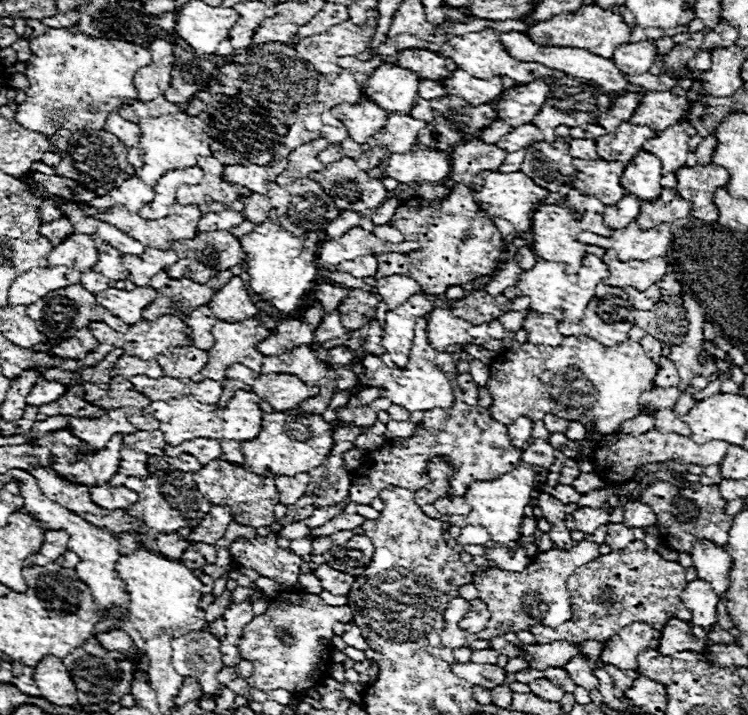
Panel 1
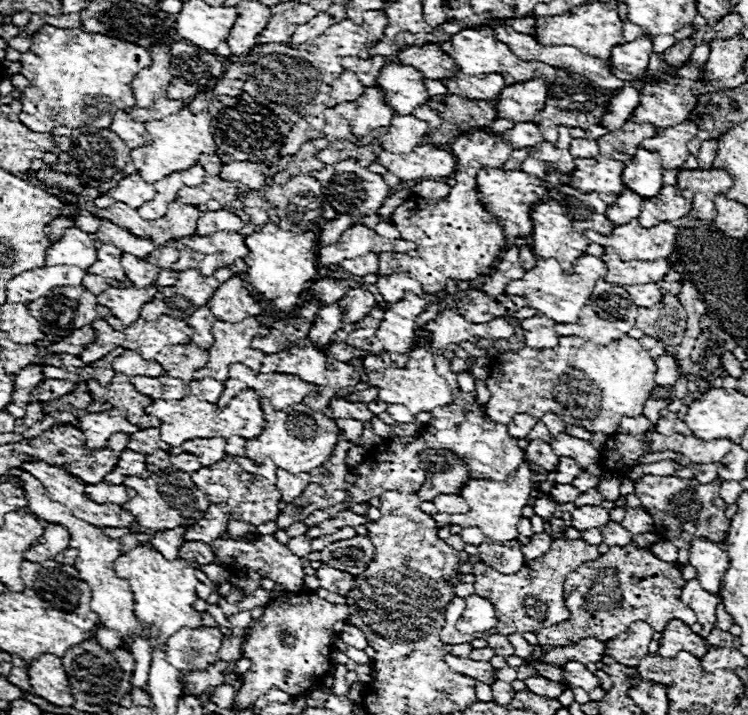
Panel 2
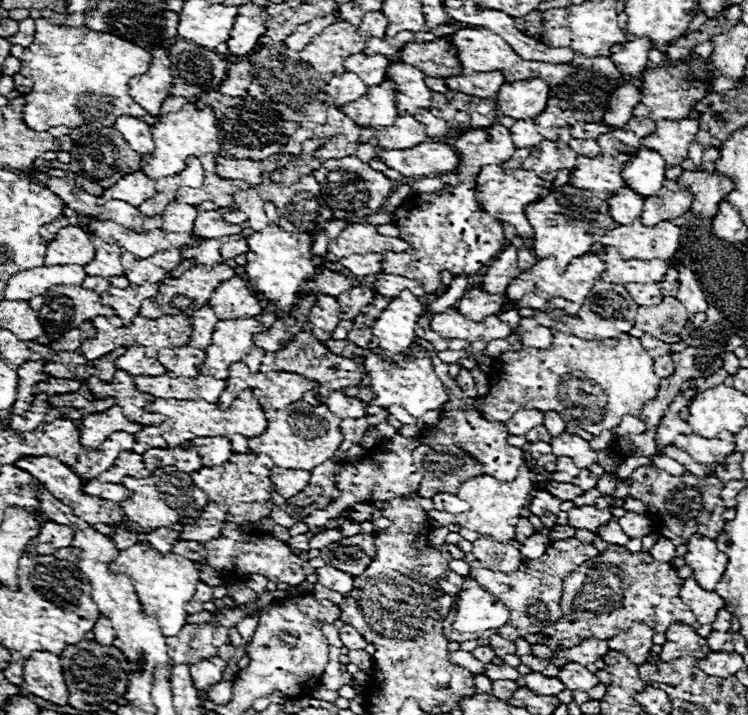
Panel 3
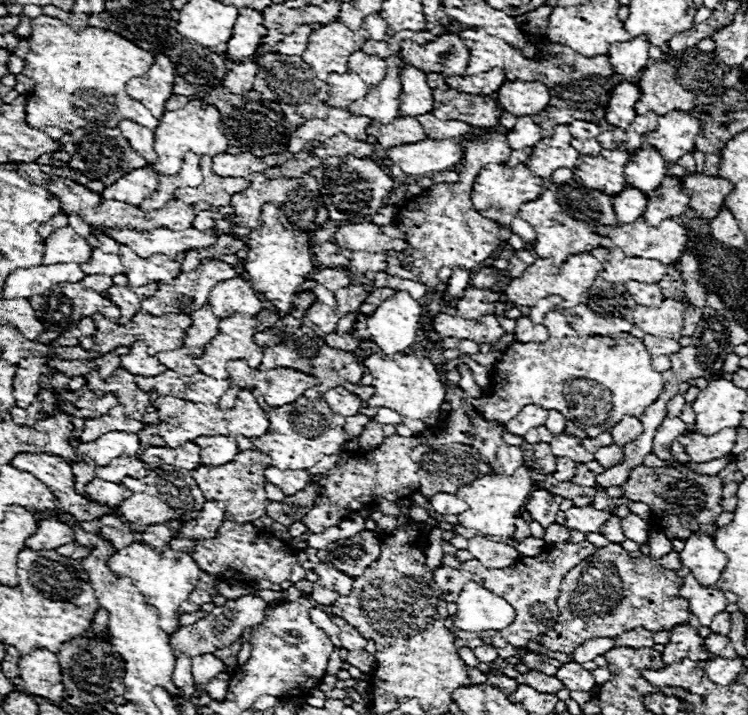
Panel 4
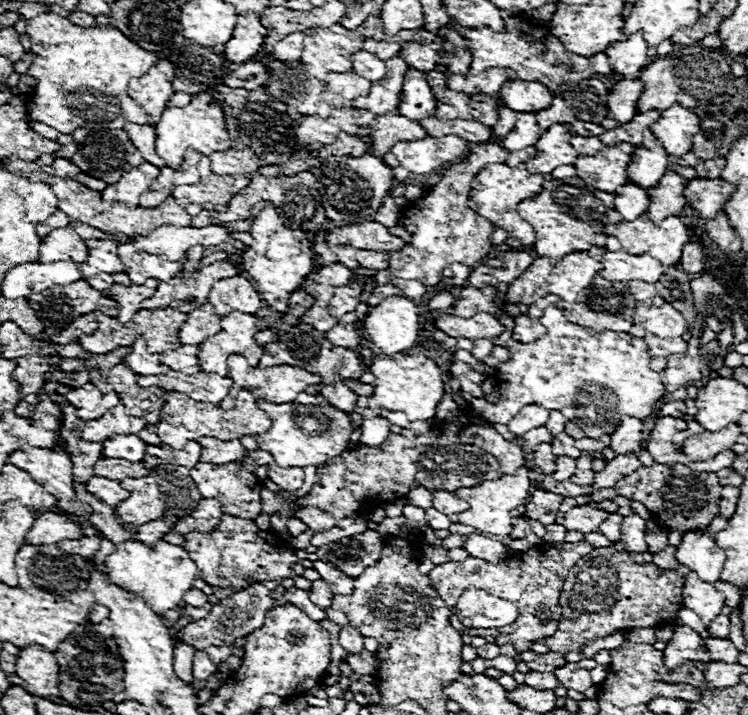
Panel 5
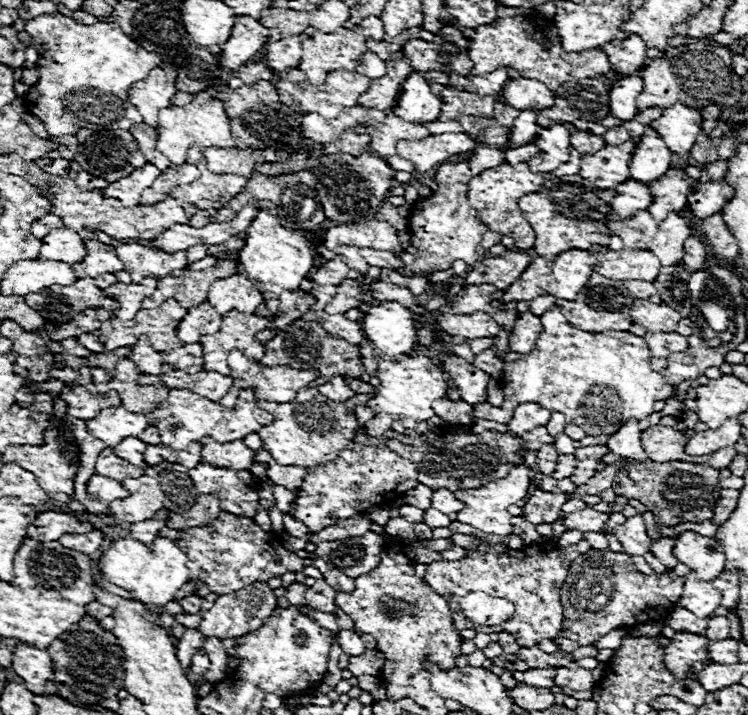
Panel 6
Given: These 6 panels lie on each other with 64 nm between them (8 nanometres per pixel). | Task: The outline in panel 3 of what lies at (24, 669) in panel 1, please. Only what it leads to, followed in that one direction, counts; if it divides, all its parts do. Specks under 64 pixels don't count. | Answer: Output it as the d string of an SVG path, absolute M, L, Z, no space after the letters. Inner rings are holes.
M12 652L12 662L10 662L10 666L4 670L4 676L12 682L12 684L18 684L18 686L22 686L24 684L24 672L22 672L22 656L18 654L18 652Z

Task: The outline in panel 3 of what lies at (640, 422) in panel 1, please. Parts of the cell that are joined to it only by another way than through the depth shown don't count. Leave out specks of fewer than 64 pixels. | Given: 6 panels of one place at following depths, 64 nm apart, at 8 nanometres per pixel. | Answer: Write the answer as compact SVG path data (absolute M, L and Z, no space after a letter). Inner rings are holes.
M624 416L620 426L612 430L614 436L630 436L630 434L642 434L646 430L646 424L640 418L634 416Z

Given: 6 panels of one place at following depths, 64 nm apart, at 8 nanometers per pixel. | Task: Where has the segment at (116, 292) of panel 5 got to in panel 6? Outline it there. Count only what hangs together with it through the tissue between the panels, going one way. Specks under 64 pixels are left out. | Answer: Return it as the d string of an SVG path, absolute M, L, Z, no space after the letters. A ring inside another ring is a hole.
M112 284L108 288L104 288L104 296L110 296L112 300L116 300L118 306L118 320L126 322L132 320L132 316L142 308L142 300L148 298L152 294L150 288L142 286L142 284Z

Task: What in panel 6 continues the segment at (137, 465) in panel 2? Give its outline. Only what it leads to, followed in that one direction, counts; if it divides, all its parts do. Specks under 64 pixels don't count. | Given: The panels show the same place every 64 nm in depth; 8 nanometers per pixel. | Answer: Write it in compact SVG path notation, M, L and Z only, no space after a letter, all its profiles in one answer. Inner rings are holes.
M110 448L102 450L102 454L96 460L94 470L96 470L96 474L102 474L102 476L108 476L108 478L114 478L114 480L140 478L140 476L146 474L144 468L138 468L138 466L114 456L114 452Z

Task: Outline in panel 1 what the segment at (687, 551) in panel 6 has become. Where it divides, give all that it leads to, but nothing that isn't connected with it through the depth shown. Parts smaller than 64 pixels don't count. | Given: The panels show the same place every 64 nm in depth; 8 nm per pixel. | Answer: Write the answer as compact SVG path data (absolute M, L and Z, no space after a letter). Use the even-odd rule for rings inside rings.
M698 540L690 556L692 556L692 566L698 572L698 578L706 580L714 588L714 592L722 594L730 588L732 558L724 548L716 546L710 540Z

